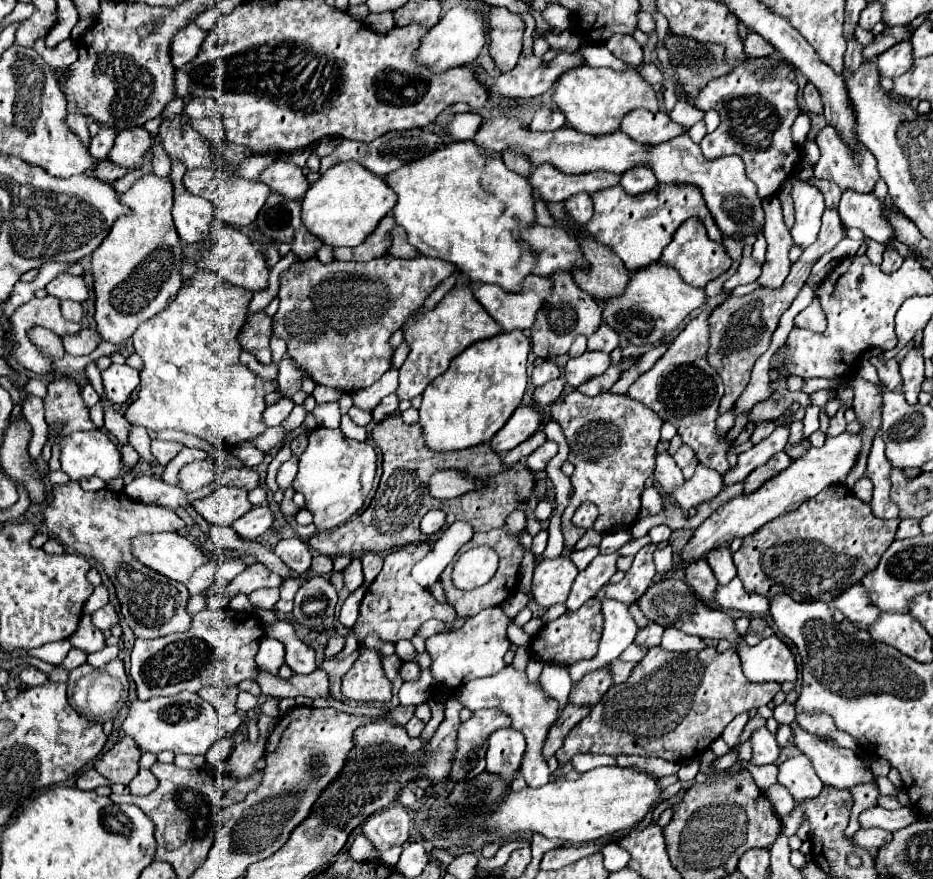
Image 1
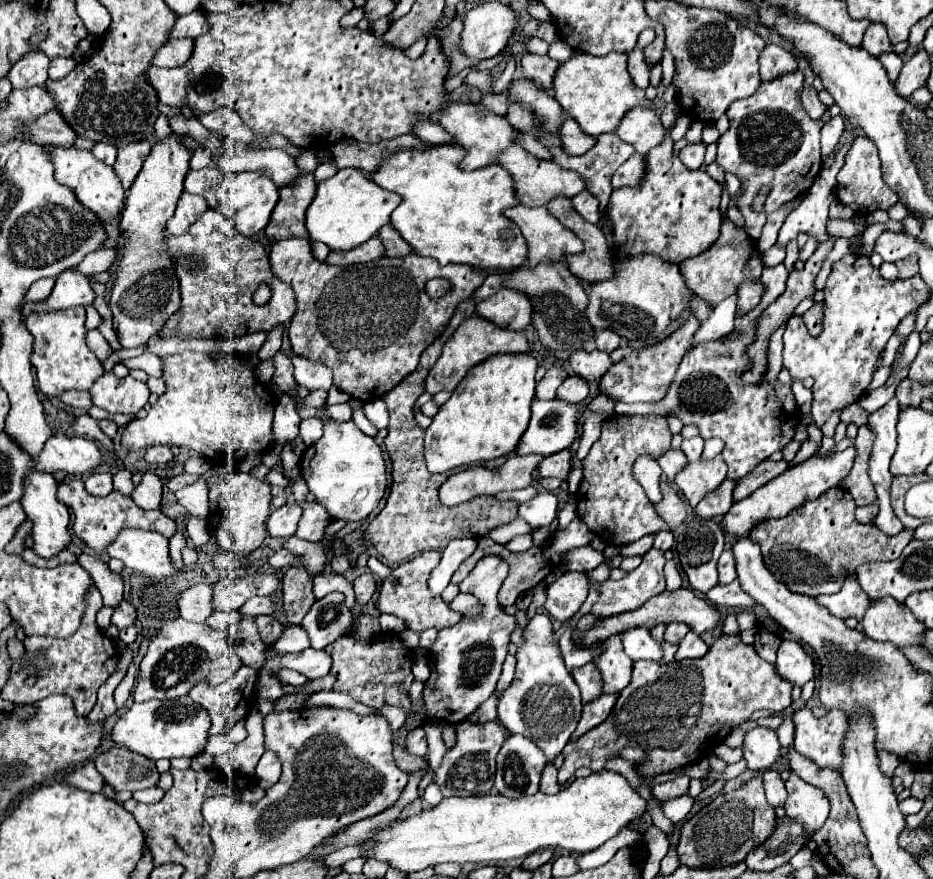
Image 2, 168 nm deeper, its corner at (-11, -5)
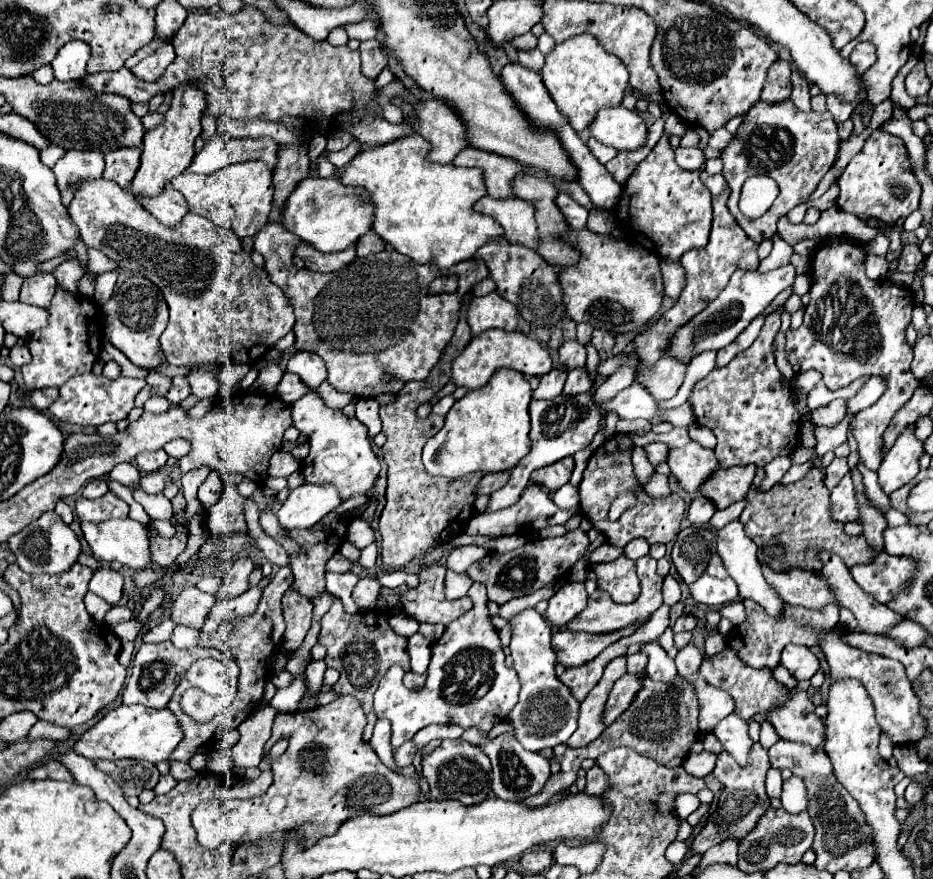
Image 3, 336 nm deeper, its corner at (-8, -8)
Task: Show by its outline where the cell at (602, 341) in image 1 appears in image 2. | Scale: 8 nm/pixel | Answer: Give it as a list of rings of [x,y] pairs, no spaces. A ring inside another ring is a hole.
[[[600,331],[596,335],[596,345],[598,345],[598,351],[604,351],[604,353],[612,353],[620,347],[620,337],[612,331]]]

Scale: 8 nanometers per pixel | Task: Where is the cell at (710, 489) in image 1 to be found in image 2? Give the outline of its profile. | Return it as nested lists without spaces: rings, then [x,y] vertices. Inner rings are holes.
[[[718,455],[710,461],[698,459],[694,463],[688,463],[684,471],[676,475],[676,485],[684,493],[688,503],[696,507],[698,501],[702,501],[704,495],[718,489],[724,479],[726,479],[726,463]]]

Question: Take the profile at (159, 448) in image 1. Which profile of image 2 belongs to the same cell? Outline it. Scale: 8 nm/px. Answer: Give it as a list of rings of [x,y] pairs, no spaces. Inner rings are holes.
[[[158,445],[158,447],[150,447],[148,451],[146,451],[146,461],[150,463],[150,465],[154,465],[154,463],[168,463],[170,459],[172,459],[174,455],[172,455],[172,449],[170,447],[166,447],[166,445]]]

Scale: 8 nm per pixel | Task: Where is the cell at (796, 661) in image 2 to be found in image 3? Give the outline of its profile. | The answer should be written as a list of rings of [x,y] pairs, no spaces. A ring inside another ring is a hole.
[[[789,644],[783,650],[781,664],[797,680],[811,680],[811,676],[819,670],[819,658],[807,646],[797,646],[797,644]]]

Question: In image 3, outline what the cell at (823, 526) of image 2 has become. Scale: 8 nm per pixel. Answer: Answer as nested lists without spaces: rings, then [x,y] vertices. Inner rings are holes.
[[[816,467],[799,482],[789,486],[775,484],[769,492],[759,492],[755,486],[751,486],[745,500],[747,506],[743,508],[739,520],[745,526],[747,536],[759,548],[757,558],[769,564],[773,570],[801,568],[817,572],[821,568],[817,558],[821,550],[839,554],[849,568],[855,564],[867,564],[875,558],[875,552],[869,548],[863,536],[847,536],[843,532],[843,524],[831,520],[829,490],[825,488],[823,474]]]

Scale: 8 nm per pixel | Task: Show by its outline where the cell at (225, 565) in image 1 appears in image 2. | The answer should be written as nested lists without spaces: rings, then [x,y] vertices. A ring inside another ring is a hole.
[[[212,583],[192,585],[190,589],[180,593],[180,601],[178,601],[180,615],[186,621],[204,623],[212,615],[212,599],[214,599]]]

